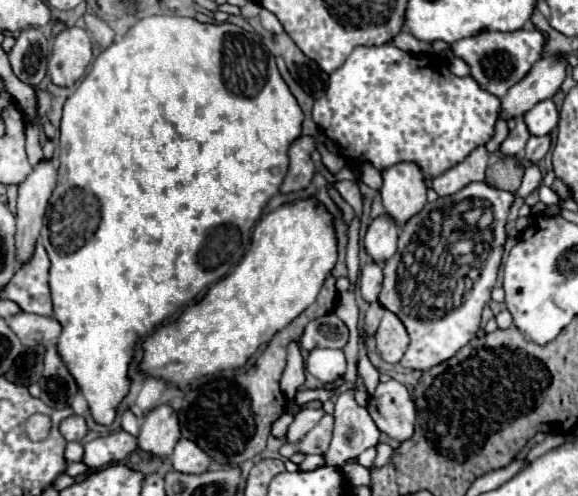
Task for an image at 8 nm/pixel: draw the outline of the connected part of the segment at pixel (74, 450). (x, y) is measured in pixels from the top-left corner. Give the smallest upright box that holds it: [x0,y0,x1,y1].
[65,442,83,462]

